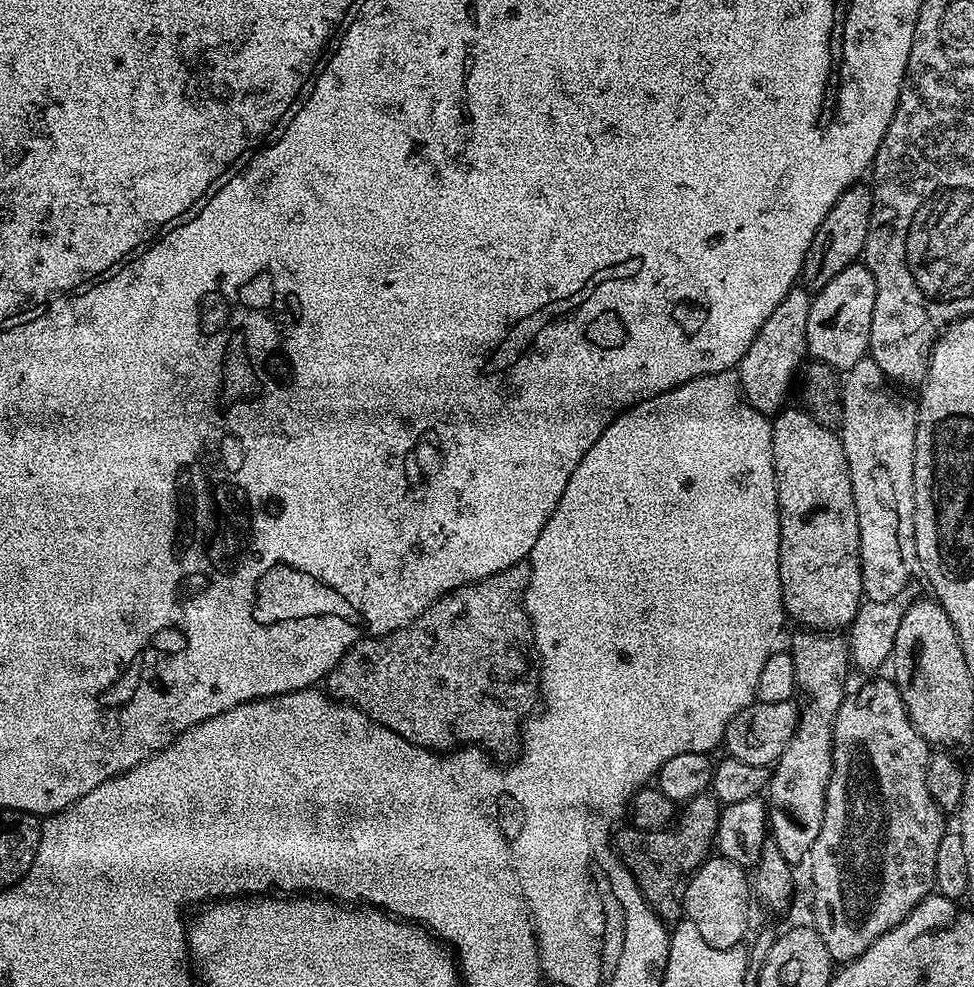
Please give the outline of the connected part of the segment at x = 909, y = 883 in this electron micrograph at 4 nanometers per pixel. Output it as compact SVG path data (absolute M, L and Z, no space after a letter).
M891 679L888 680L872 680L869 684L864 684L856 693L845 695L842 706L838 710L836 715L836 721L832 723L832 773L830 774L830 782L828 783L828 789L826 790L826 810L824 811L824 817L822 818L822 830L818 830L818 838L814 842L812 851L810 853L810 865L812 864L812 920L811 923L814 925L816 932L822 938L822 942L826 942L826 950L830 950L833 961L836 962L847 962L849 960L857 960L863 952L870 947L872 943L878 938L882 938L882 934L886 934L890 930L894 930L894 926L898 926L904 921L909 914L911 914L917 906L922 903L926 897L933 895L936 887L936 879L934 878L934 857L938 855L938 842L942 842L946 831L946 820L945 813L941 812L940 808L934 802L934 798L930 798L930 790L926 790L926 770L928 769L928 761L930 759L930 745L920 737L918 730L910 722L908 717L908 711L906 706L902 702L900 697L900 691L896 689L895 683Z

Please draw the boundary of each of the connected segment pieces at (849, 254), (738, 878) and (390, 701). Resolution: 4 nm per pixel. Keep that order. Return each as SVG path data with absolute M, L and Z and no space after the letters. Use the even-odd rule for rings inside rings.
M864 182L853 184L840 195L838 202L834 202L830 214L822 218L822 226L818 226L818 234L814 234L814 242L810 242L810 250L804 259L802 284L809 293L821 292L830 278L838 278L838 274L842 274L846 266L861 259L871 213L872 189Z
M712 854L687 880L688 885L684 888L684 900L682 899L683 915L694 926L698 926L698 934L702 934L710 946L718 950L737 947L741 943L740 939L748 932L750 876L746 868L728 857Z
M525 562L510 566L498 574L490 574L485 580L475 580L472 584L463 584L455 592L444 596L441 600L435 600L426 611L418 614L418 618L414 618L414 622L410 622L385 636L374 636L358 641L340 659L338 667L327 676L327 695L337 702L352 705L359 712L365 712L375 724L384 724L390 730L394 730L394 734L406 738L411 744L431 748L434 752L447 754L461 746L475 746L493 757L500 755L511 757L517 751L522 740L522 721L537 707L540 690L538 664L534 659L532 642L532 621L529 620L524 609L524 591L528 588L531 573L531 563Z

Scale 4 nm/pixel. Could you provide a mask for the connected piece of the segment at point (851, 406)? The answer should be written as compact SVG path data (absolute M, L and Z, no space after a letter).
M871 355L863 356L858 362L854 362L854 366L846 369L842 376L840 386L842 390L842 402L844 403L844 417L838 429L838 435L844 453L846 454L846 462L850 470L850 482L852 483L852 493L854 494L854 506L858 514L858 530L860 531L860 565L862 566L862 586L864 587L864 595L868 600L874 602L886 602L899 597L907 586L908 579L912 576L912 571L917 571L916 563L916 539L914 538L914 486L916 479L914 478L914 454L916 453L916 409L918 407L915 399L907 400L904 396L899 396L895 392L897 389L893 387L887 376L882 374L882 370L878 366L878 362L872 360Z

